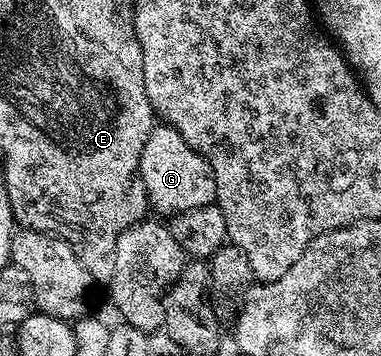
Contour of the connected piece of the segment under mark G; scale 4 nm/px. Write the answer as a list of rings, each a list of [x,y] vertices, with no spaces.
[[[156,124],[151,130],[149,139],[141,151],[139,174],[147,188],[147,200],[150,208],[159,213],[174,215],[193,211],[197,207],[216,204],[215,180],[209,163],[171,125]]]

